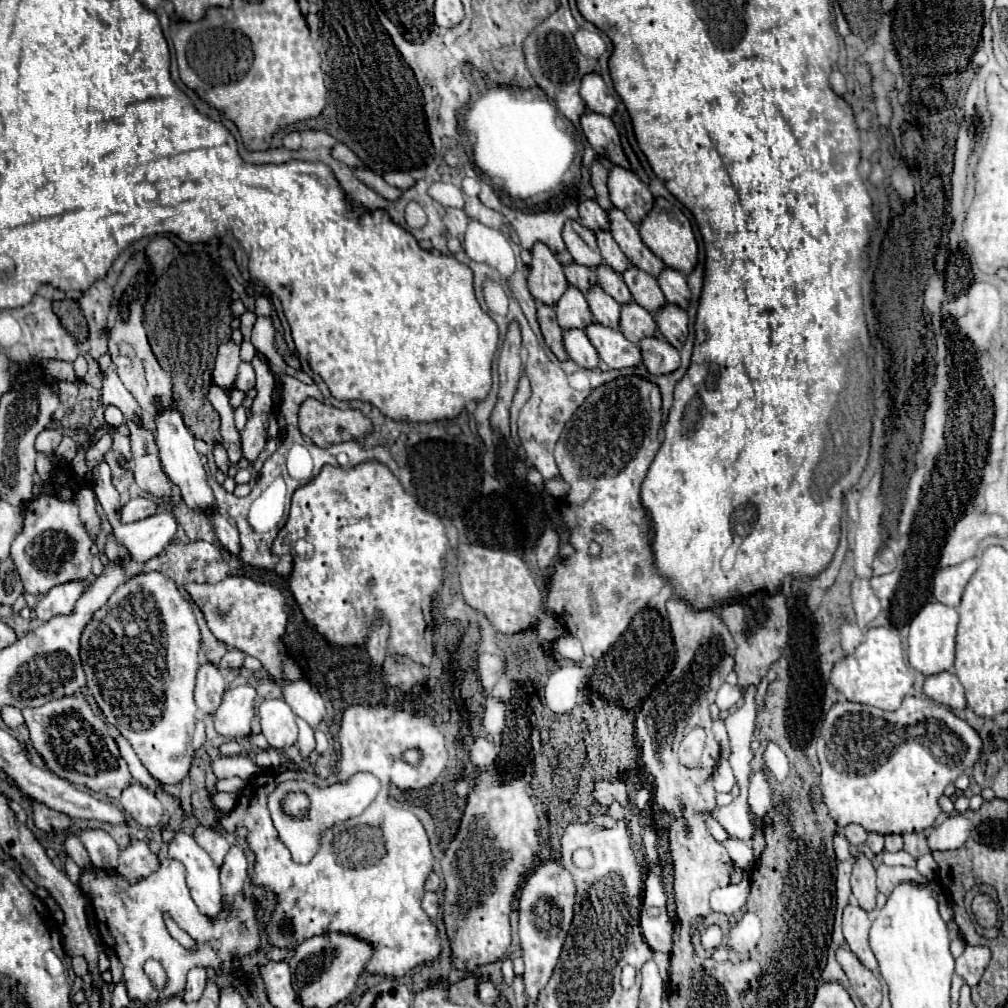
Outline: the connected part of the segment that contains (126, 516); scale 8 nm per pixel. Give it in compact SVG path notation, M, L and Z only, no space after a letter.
M138 497L138 499L130 499L120 511L118 517L122 523L134 523L138 519L146 519L150 515L154 515L158 511L158 505L148 499L148 497Z

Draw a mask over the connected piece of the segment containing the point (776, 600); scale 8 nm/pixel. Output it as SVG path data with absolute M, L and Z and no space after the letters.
M756 593L736 605L726 605L720 609L720 619L728 625L734 641L736 641L736 675L738 675L738 687L742 695L746 695L746 689L750 685L760 685L760 681L766 677L768 669L782 657L784 647L788 643L788 609L782 593L768 595L768 593Z

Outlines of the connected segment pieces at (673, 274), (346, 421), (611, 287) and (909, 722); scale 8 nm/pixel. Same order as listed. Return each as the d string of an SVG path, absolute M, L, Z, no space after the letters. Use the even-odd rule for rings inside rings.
M664 269L658 277L658 285L668 303L678 305L682 309L690 307L690 289L686 283L686 275L674 269Z
M306 399L300 407L300 431L318 447L344 441L358 441L374 431L368 417L356 409L336 409L316 399Z
M600 265L596 269L596 275L598 275L598 285L608 293L612 295L620 305L628 305L632 303L632 295L622 279L622 275L616 275L608 265Z
M906 697L896 711L880 711L852 701L840 701L830 707L824 717L818 737L818 759L822 767L820 793L822 803L828 807L830 817L838 827L850 823L862 825L868 833L916 833L934 825L942 813L938 799L948 783L954 783L958 775L970 771L982 753L980 735L948 707L934 703L928 697ZM892 743L886 759L886 745Z

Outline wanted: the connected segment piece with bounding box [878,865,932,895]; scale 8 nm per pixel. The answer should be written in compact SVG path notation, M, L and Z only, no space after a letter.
M888 865L878 867L878 891L884 895L890 895L894 891L894 887L898 887L910 879L916 879L916 885L920 885L920 887L924 887L932 881L932 879L920 875L912 867L888 867Z

